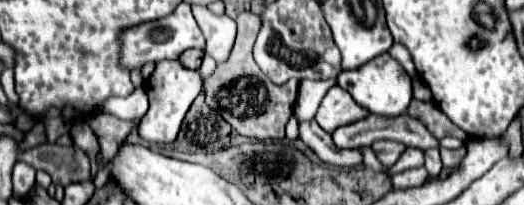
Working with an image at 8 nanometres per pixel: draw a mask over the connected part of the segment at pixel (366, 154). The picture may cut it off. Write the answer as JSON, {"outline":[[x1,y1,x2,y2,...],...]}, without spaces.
{"outline":[[362,147,361,150,363,154,363,164,366,167,371,167,376,171,387,173,388,169,381,165,381,163,377,159,377,156,370,147]]}

